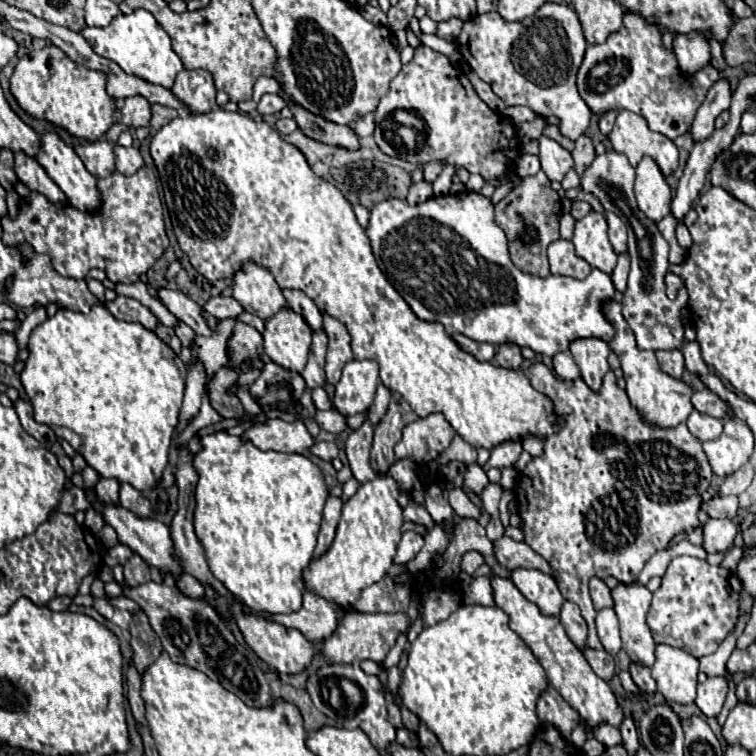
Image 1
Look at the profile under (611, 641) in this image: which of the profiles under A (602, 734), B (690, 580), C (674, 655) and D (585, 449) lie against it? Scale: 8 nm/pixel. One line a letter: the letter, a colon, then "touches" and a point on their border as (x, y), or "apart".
A: apart
B: apart
C: apart
D: touches (596, 631)

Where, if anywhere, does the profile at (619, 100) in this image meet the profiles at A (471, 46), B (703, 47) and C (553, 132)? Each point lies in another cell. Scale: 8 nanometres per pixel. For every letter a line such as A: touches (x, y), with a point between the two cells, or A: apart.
A: touches (576, 83)
B: touches (682, 68)
C: apart

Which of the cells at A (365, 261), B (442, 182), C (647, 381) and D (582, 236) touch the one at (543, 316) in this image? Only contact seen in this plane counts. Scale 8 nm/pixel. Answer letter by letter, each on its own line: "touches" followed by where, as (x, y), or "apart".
A: touches (397, 291)
B: touches (442, 195)
C: touches (607, 318)
D: touches (601, 270)

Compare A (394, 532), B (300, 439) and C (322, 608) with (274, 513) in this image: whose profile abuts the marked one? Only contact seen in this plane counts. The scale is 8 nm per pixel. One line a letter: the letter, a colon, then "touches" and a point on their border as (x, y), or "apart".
A: touches (303, 574)
B: touches (270, 449)
C: touches (289, 612)

